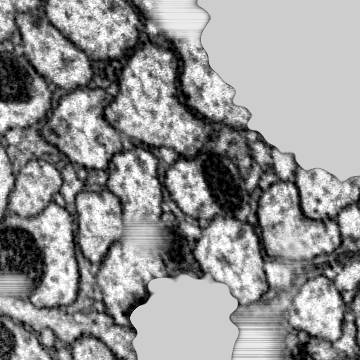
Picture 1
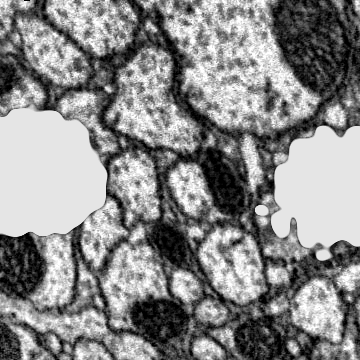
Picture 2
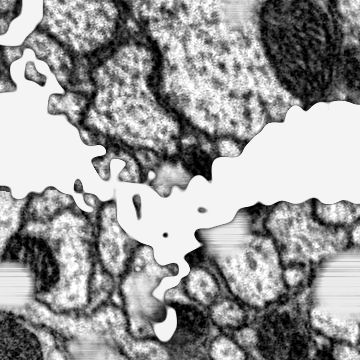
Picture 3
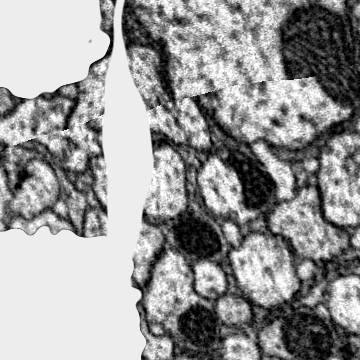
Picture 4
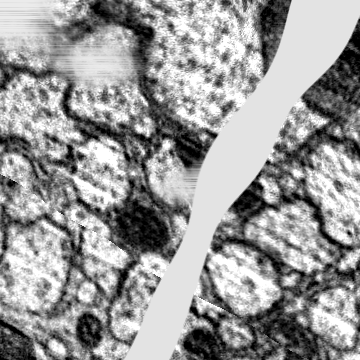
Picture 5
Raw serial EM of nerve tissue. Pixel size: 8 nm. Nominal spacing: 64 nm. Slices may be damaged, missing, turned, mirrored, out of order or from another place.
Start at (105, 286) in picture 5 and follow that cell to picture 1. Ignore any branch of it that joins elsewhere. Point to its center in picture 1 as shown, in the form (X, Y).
(100, 215)

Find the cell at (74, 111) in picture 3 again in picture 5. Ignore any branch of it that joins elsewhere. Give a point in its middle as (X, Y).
(33, 108)

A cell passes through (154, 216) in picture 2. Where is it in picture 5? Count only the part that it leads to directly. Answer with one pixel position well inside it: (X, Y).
(102, 167)

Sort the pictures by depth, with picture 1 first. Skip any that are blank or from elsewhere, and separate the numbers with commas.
1, 2, 3, 4, 5

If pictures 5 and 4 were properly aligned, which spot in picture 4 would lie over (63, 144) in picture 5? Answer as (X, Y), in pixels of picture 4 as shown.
(81, 154)

